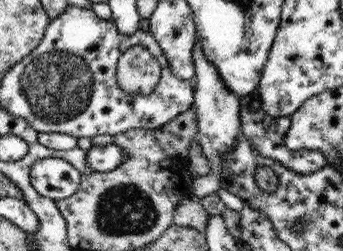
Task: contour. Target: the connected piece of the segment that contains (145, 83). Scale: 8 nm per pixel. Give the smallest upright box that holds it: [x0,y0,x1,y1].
[117,45,161,95]

